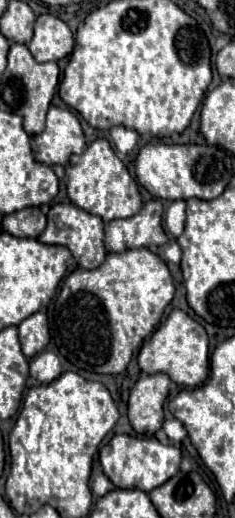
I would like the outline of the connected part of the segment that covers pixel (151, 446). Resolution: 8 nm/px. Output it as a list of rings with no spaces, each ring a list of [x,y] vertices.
[[[115,434],[99,454],[101,466],[105,476],[117,486],[117,488],[133,488],[151,492],[153,488],[165,484],[169,478],[173,478],[181,464],[181,450],[175,446],[165,446],[157,438],[141,438],[141,436],[127,436],[127,434]]]

